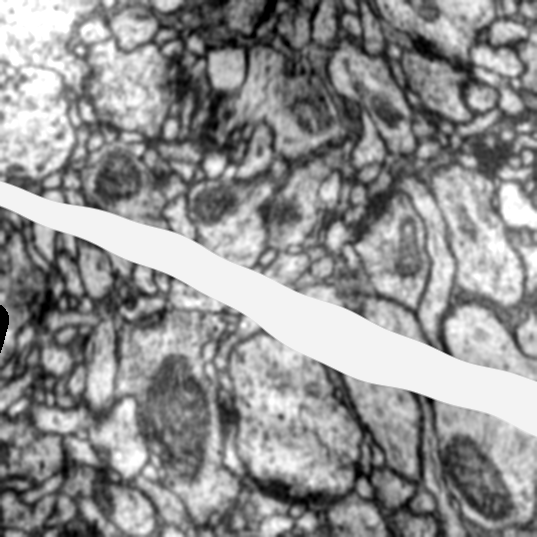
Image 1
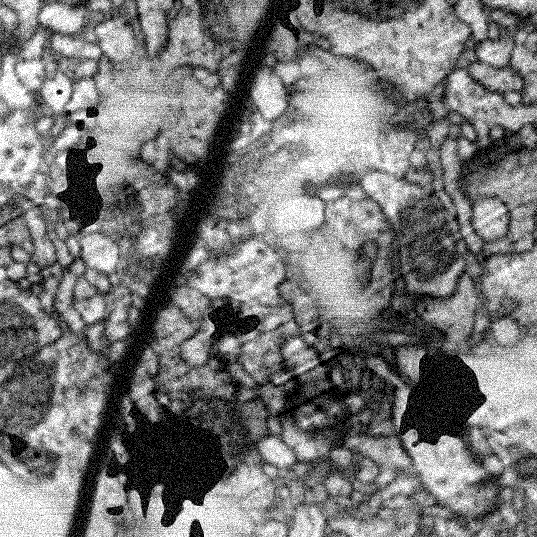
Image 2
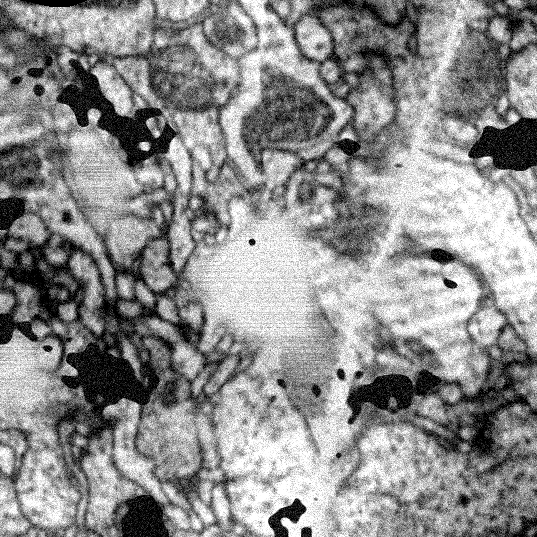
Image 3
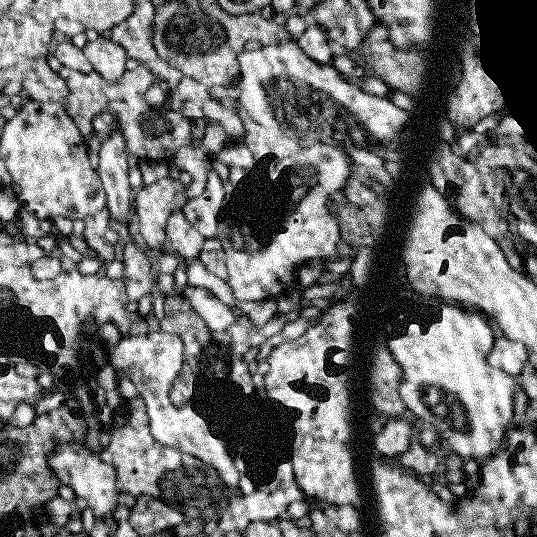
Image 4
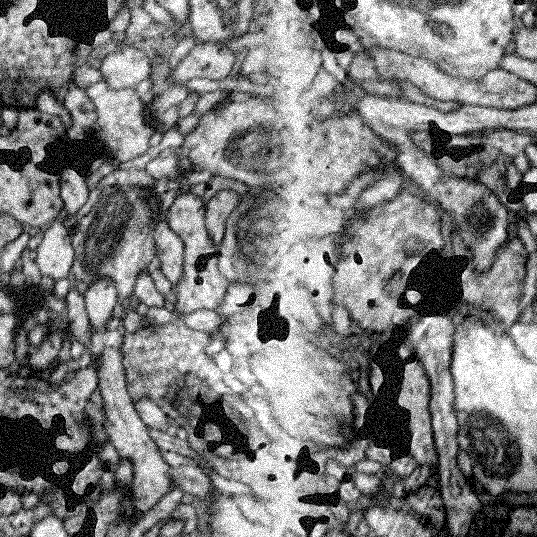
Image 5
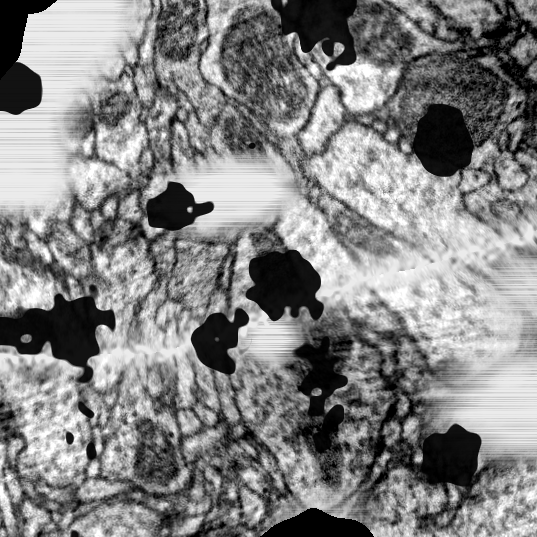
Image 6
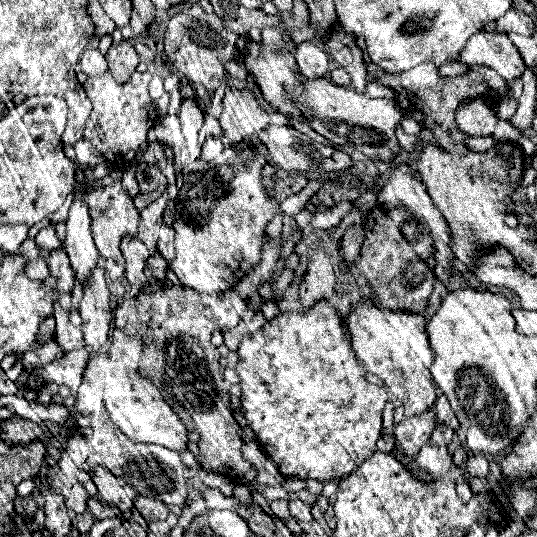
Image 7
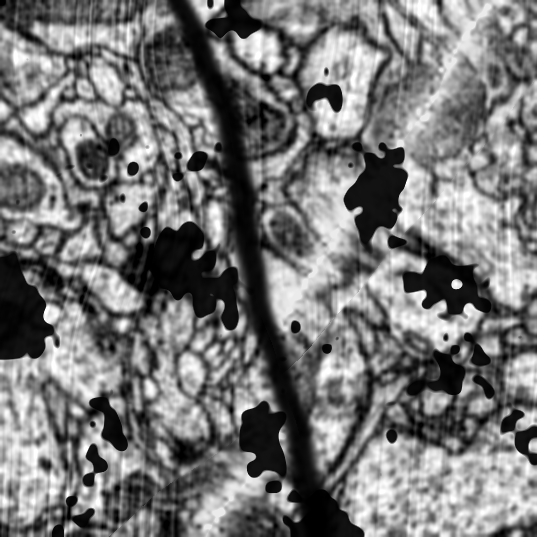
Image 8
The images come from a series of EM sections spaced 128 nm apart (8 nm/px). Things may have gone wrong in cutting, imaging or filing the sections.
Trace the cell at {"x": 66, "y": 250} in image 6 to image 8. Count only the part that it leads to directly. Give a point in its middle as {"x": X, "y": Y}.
{"x": 120, "y": 297}

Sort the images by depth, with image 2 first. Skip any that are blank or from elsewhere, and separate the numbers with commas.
2, 5, 1, 7, 4, 3, 8, 6

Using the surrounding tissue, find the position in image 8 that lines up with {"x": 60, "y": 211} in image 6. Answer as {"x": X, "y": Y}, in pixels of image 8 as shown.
{"x": 80, "y": 233}

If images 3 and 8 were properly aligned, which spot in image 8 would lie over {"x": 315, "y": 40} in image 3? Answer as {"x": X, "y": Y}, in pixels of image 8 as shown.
{"x": 263, "y": 61}

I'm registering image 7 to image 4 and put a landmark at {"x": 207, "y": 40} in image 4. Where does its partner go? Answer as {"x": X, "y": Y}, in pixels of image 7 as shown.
{"x": 201, "y": 42}

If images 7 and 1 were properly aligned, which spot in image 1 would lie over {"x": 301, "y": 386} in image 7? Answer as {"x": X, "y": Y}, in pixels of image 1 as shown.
{"x": 273, "y": 398}

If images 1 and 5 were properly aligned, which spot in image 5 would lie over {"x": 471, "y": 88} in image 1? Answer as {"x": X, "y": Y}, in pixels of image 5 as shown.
{"x": 492, "y": 91}

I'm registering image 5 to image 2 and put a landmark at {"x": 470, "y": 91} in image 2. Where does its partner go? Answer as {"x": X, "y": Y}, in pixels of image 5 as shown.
{"x": 519, "y": 89}

